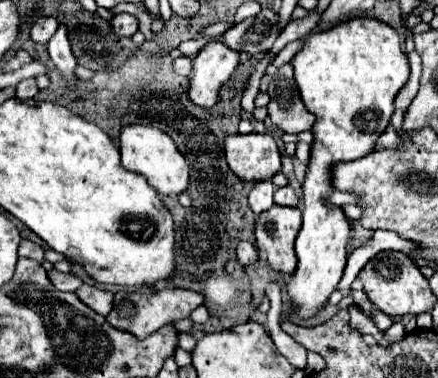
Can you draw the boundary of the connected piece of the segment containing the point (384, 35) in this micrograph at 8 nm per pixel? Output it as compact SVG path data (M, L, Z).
M372 17L350 19L328 31L308 35L302 49L294 55L292 67L300 97L306 109L316 115L316 123L312 127L312 157L302 185L304 223L296 237L298 265L286 281L286 293L294 305L292 311L300 319L310 319L324 309L332 291L336 291L346 267L346 247L352 237L344 211L328 203L332 193L330 167L338 161L360 159L374 151L376 139L390 123L394 99L408 81L410 67L396 29Z

